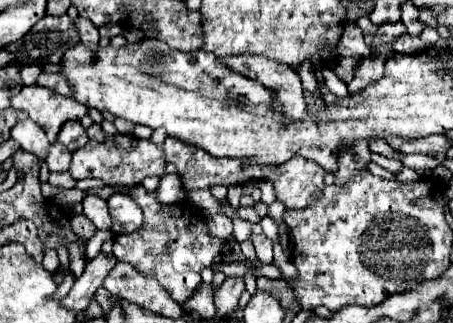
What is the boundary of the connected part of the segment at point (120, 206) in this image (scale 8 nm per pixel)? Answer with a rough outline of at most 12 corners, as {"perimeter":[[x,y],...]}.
{"perimeter":[[129,195],[107,199],[117,235],[139,231],[141,207]]}

